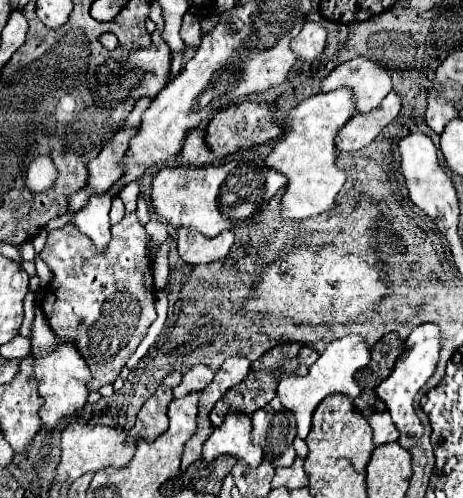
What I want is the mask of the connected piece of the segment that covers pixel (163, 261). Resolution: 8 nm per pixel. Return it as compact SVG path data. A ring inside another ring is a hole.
M167 240L161 248L161 254L153 262L153 276L155 276L155 288L163 290L167 286L167 276L169 276L169 262L167 262L167 252L169 252L171 240Z

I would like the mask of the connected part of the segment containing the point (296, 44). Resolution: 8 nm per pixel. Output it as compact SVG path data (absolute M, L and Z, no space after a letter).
M305 22L301 32L293 38L291 50L303 60L313 60L323 52L325 44L327 44L325 28L315 22Z

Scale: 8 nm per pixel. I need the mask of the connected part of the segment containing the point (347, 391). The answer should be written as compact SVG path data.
M349 334L339 340L333 340L325 352L319 356L319 360L309 368L307 376L283 376L277 386L277 398L281 400L283 408L293 412L297 418L297 436L301 440L307 438L309 428L311 428L311 416L315 408L321 404L323 398L331 394L345 394L347 398L357 398L361 394L361 388L355 382L355 372L365 368L371 360L369 348L365 340L359 334Z

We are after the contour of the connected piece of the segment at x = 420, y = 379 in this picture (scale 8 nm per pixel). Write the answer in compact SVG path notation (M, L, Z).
M419 324L411 336L405 340L405 352L397 358L395 368L391 372L391 376L387 380L383 380L383 384L377 386L377 396L385 402L387 412L393 418L395 428L399 430L399 444L405 450L411 450L419 438L423 436L423 426L413 410L413 398L419 392L419 388L433 376L435 366L439 362L439 348L441 348L441 338L439 338L439 328L433 324Z

